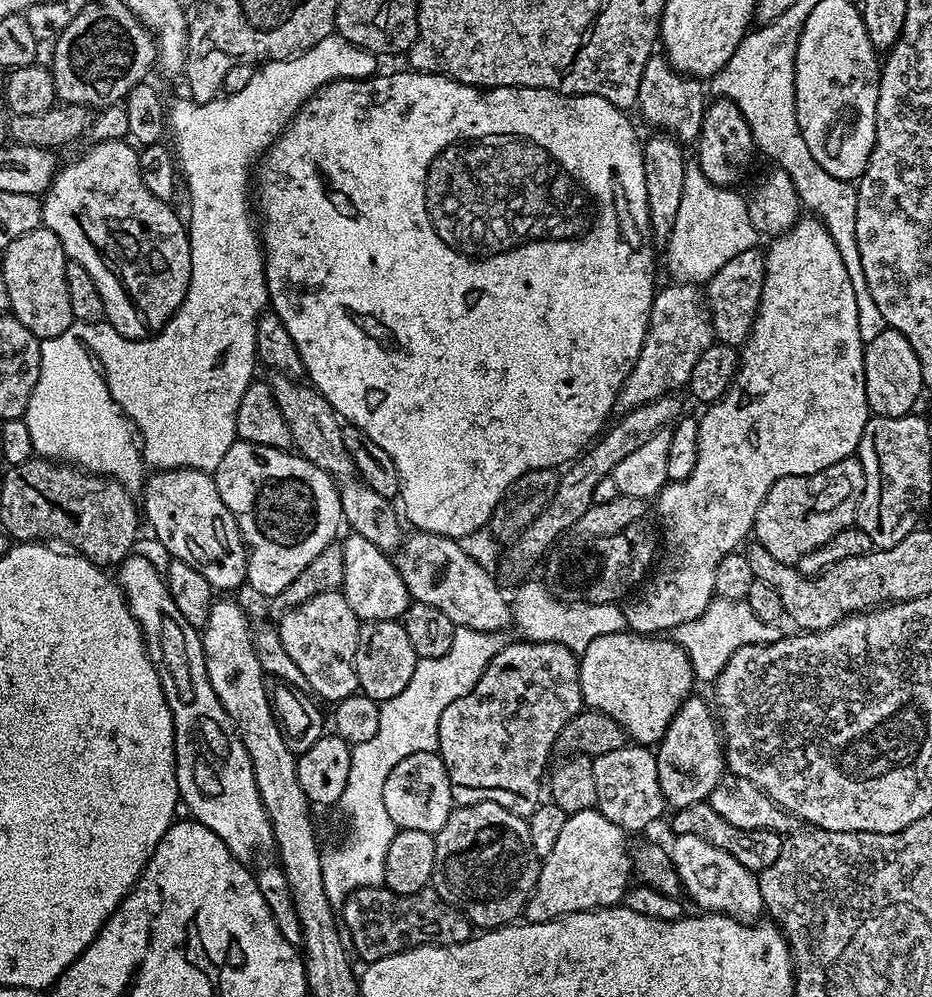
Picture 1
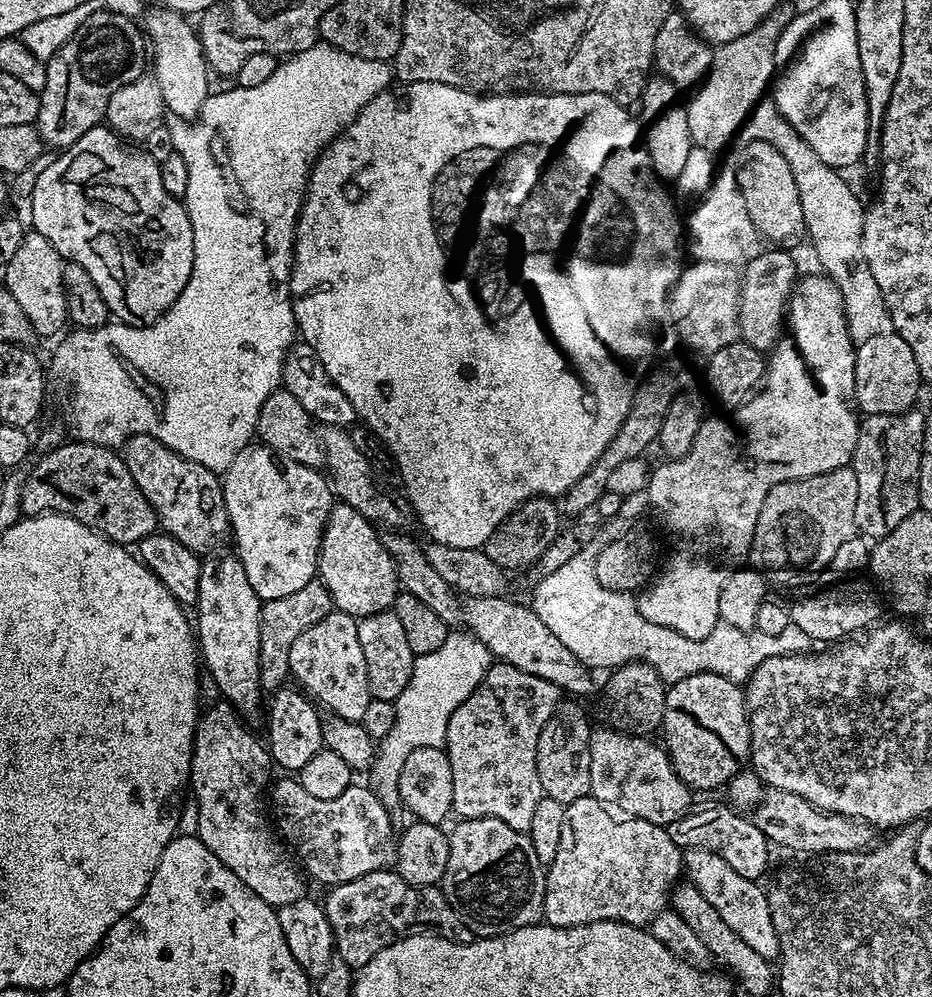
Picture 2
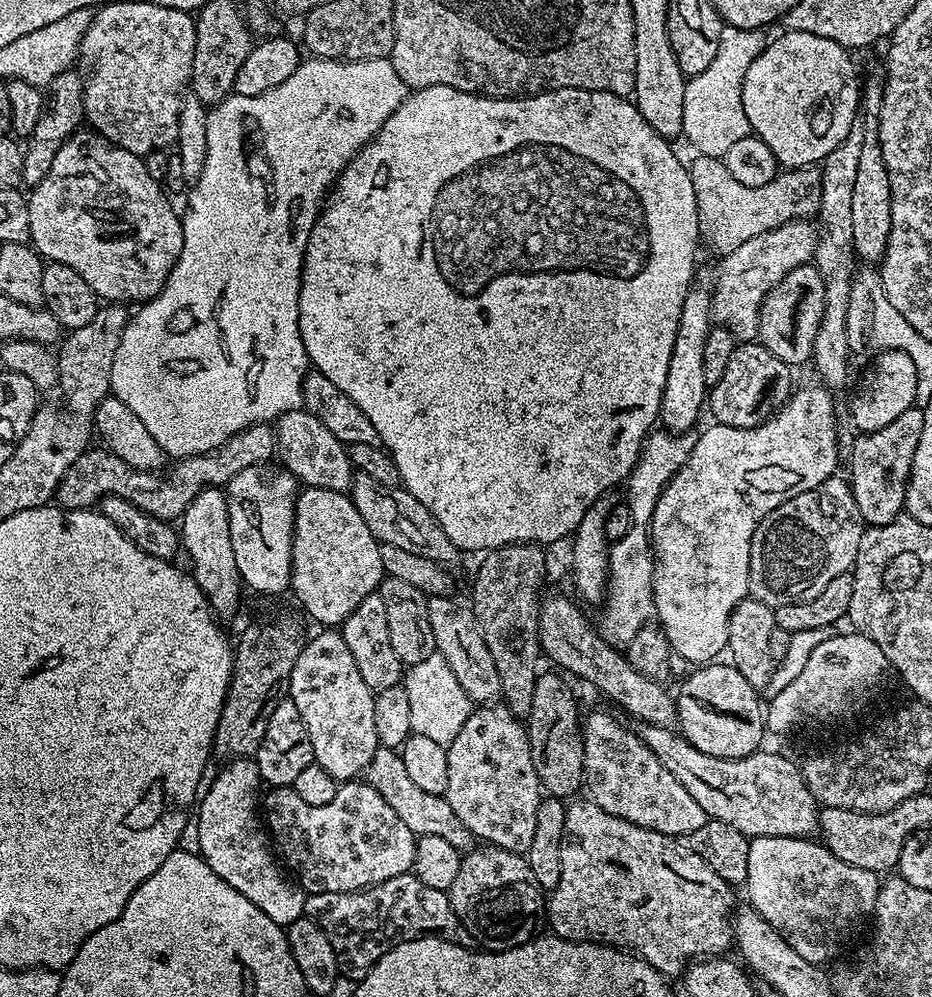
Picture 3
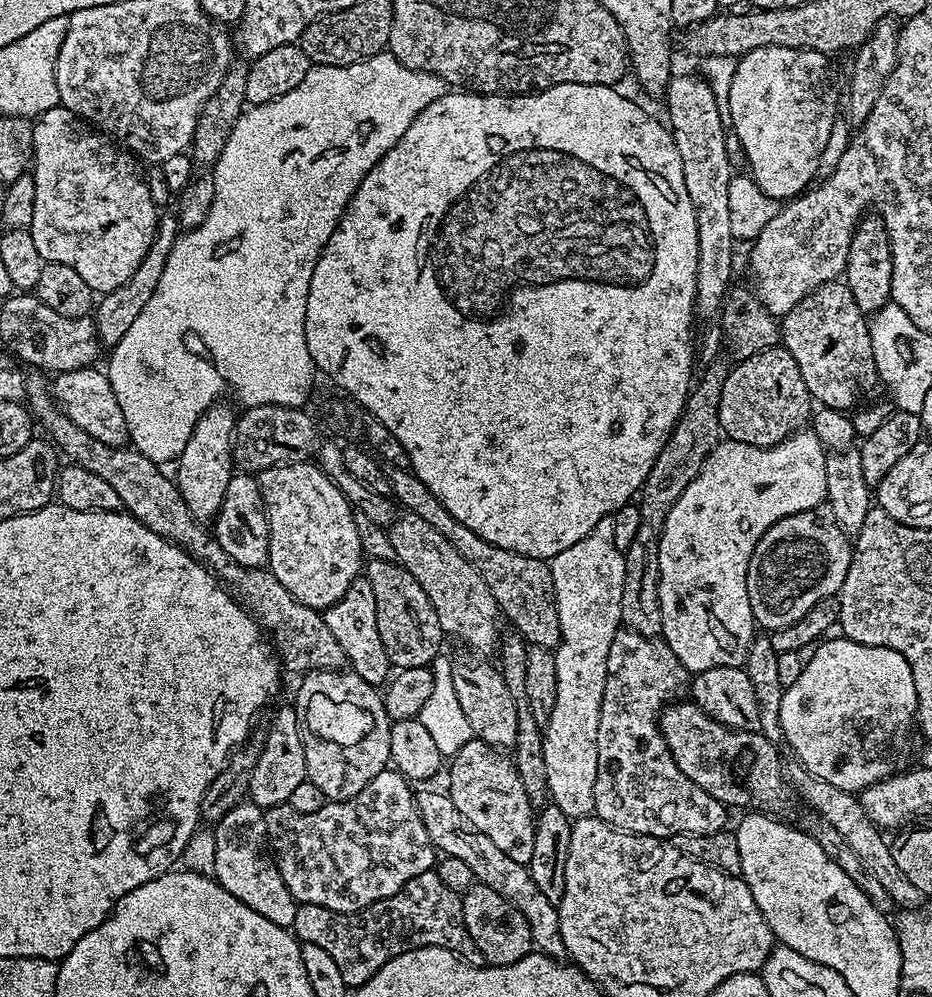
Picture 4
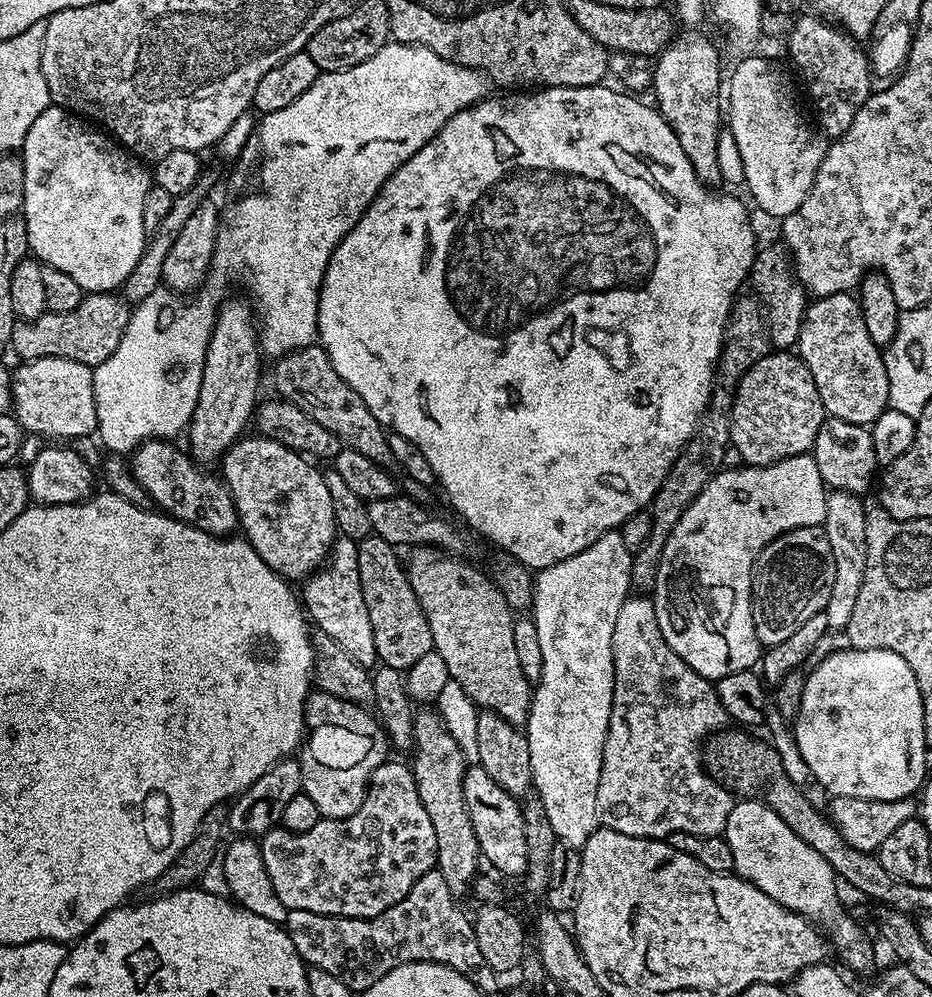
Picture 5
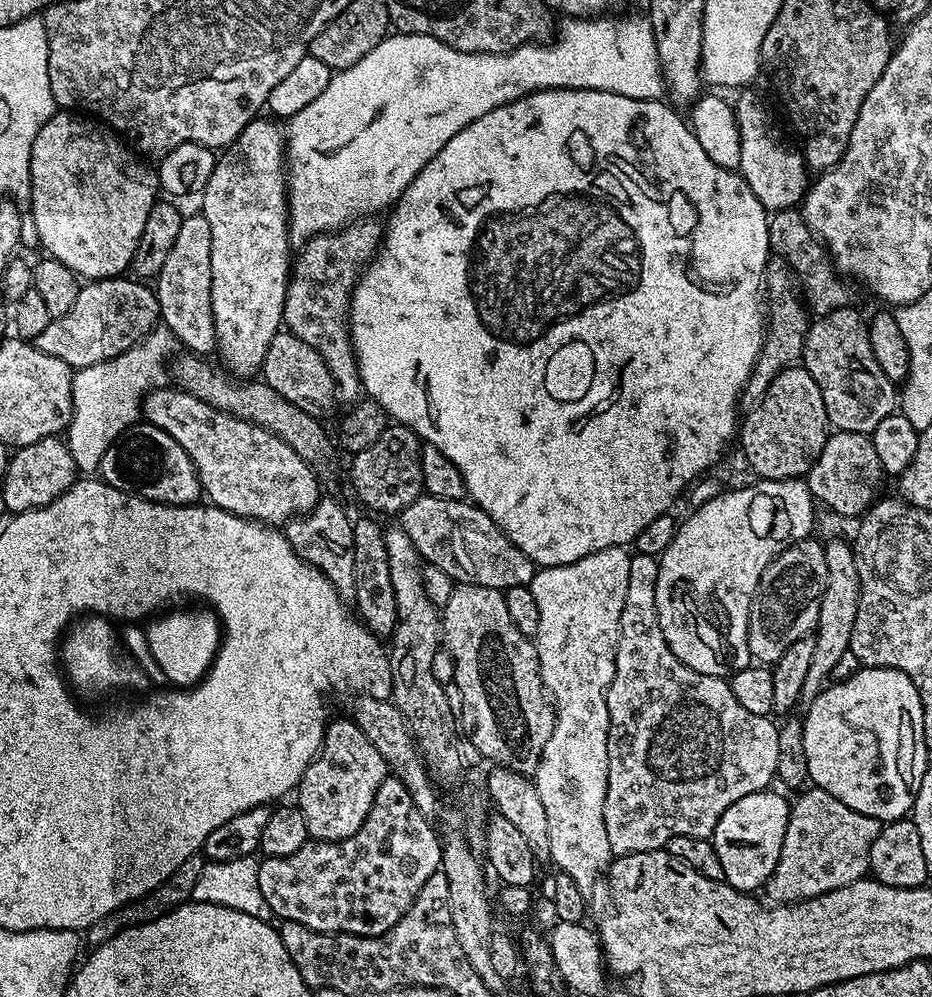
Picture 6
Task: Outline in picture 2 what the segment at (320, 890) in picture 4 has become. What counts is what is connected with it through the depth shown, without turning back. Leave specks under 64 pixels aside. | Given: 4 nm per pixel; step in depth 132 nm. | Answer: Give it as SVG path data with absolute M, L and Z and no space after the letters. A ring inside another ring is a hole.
M284 779L288 780L271 785L270 816L275 831L289 849L296 851L295 859L309 877L312 875L320 884L335 886L395 865L397 837L394 832L392 836L391 813L382 806L371 787L353 786L342 790L338 798L319 800L302 790L299 779Z

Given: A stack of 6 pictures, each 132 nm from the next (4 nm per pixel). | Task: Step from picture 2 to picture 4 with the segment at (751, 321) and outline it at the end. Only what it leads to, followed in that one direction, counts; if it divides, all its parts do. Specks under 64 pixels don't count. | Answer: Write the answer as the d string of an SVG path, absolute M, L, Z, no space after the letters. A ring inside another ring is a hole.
M833 282L814 289L784 315L779 328L782 347L798 362L802 382L806 382L806 390L817 405L852 410L872 387L877 387L868 320L858 310L858 302L854 302L847 284Z

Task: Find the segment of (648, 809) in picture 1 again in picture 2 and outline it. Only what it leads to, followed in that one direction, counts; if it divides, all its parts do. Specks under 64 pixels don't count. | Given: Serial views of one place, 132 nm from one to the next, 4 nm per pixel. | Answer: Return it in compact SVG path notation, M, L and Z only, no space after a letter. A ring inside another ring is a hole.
M597 727L590 738L590 786L592 795L599 804L623 814L633 820L645 820L651 824L667 826L689 811L693 793L687 784L682 783L672 769L668 753L659 743L651 744L651 739L641 738L636 734L625 734L613 727Z

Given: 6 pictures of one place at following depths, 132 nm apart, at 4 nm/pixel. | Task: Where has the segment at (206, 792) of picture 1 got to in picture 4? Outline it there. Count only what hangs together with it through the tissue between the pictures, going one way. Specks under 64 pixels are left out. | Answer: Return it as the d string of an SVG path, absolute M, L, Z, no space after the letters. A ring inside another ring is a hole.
M245 802L234 806L230 814L214 825L214 878L230 890L238 902L246 902L246 906L258 910L262 918L270 918L274 926L291 929L298 905L290 890L286 890L286 882L282 882L282 874L276 869L275 859L266 847L268 831L264 813L265 809Z

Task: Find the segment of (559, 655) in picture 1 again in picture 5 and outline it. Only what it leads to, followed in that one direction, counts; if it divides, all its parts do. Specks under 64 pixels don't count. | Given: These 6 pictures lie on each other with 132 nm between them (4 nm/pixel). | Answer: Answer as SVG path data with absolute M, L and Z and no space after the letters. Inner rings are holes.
M479 766L469 767L465 771L462 794L468 817L474 826L474 834L478 838L481 857L487 863L489 860L501 877L523 877L526 870L526 830L521 801L507 793L502 786L494 782L493 778L490 778L486 770Z

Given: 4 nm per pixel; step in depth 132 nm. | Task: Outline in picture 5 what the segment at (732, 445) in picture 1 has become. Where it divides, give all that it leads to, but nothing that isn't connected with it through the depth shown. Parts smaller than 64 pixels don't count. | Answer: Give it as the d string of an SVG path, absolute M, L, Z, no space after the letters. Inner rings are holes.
M812 454L786 458L777 464L739 467L731 468L731 466L728 466L717 472L716 477L700 491L698 498L694 498L694 502L690 502L686 514L682 514L682 518L678 518L678 526L674 526L674 530L662 550L662 558L658 566L656 587L654 589L654 603L656 613L658 614L658 630L662 630L662 638L666 638L670 650L674 650L674 654L678 654L678 658L682 658L682 662L686 662L686 666L690 666L698 674L702 674L707 680L713 682L726 678L726 674L738 674L739 672L755 669L760 663L762 645L756 637L756 627L752 617L752 567L756 565L756 559L760 551L770 542L774 542L774 538L786 534L790 530L819 528L823 525L826 518L828 492L826 491L826 485L822 476L818 472L818 466L815 465L815 458Z

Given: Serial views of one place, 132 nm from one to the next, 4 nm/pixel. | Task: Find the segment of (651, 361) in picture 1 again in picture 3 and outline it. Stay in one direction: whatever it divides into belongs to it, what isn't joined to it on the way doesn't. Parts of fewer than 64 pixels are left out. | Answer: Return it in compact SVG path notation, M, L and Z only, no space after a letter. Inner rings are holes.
M791 220L788 224L767 230L756 238L747 239L742 246L723 253L721 260L724 261L714 268L713 321L728 328L737 341L755 341L765 294L778 286L778 282L782 282L790 270L809 263L815 257L817 235L817 229L811 221Z

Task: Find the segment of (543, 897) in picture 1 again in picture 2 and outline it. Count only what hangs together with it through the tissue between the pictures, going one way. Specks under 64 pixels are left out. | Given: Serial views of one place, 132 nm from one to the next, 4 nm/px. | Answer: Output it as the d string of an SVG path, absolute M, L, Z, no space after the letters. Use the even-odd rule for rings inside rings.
M592 795L583 796L578 802L564 806L558 854L554 854L554 862L547 865L544 878L543 919L555 928L611 920L637 926L651 925L653 918L669 907L672 890L681 879L683 867L682 850L670 838L667 827L621 818L599 804Z

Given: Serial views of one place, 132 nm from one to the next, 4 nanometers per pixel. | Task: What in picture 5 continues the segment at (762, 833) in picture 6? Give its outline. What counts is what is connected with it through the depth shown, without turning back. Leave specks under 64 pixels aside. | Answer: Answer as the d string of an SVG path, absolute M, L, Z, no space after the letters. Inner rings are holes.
M737 799L726 818L722 835L734 854L735 875L758 886L762 894L770 894L770 898L786 906L786 910L797 912L823 929L831 947L840 951L845 969L864 972L871 966L872 944L840 905L836 871L814 846L806 846L806 842L770 810L770 806L757 800Z

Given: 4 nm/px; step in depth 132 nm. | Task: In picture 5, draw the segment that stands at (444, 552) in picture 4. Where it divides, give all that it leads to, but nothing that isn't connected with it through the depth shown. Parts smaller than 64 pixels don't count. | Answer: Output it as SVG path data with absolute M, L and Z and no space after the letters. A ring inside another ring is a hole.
M416 546L409 552L412 553L406 556L408 581L410 586L414 586L414 594L418 594L426 622L430 622L432 647L446 662L451 683L464 688L465 694L477 704L473 704L477 709L490 711L515 726L527 725L534 688L522 672L518 654L514 651L514 612L500 589L489 577L487 580L474 565L467 564L464 558L442 554L441 549L427 546Z

